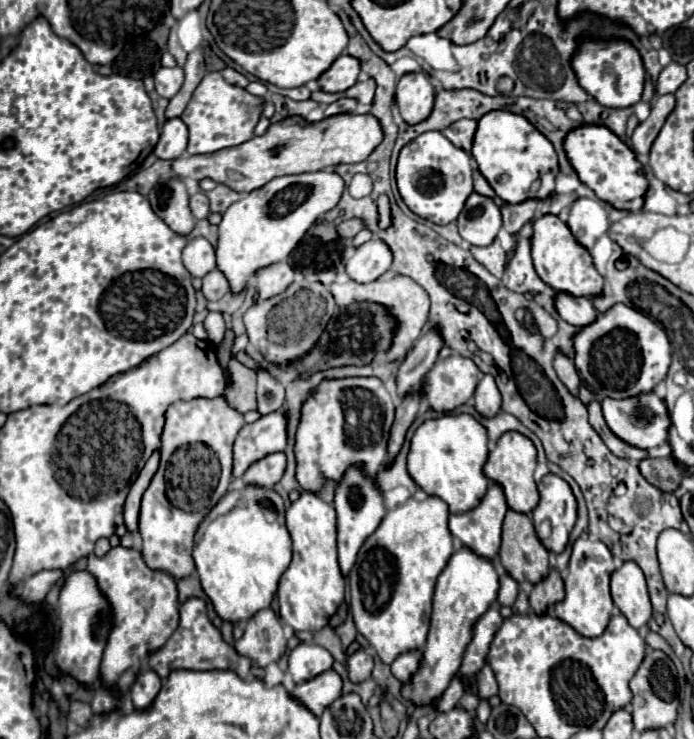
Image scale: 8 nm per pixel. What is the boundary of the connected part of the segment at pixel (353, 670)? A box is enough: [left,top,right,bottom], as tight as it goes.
[347,649,373,681]

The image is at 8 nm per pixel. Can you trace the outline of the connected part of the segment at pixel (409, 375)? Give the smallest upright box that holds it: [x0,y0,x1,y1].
[397,327,445,395]

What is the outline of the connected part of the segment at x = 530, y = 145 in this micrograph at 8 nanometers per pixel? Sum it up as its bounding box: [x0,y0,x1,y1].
[473,111,559,203]

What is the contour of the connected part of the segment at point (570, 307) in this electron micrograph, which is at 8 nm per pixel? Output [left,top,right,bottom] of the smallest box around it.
[557,295,597,327]

